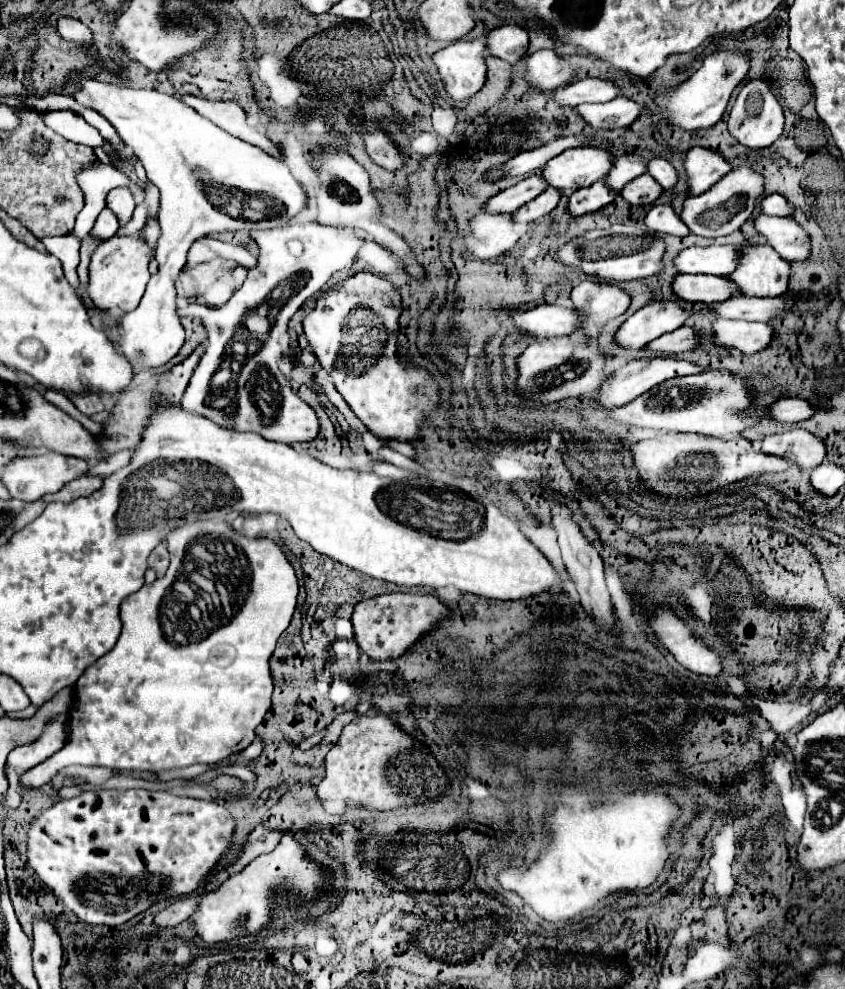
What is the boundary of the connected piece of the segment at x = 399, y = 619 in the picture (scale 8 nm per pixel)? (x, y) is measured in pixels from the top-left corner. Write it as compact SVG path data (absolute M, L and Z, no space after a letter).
M383 594L377 598L363 600L355 606L353 612L353 626L355 626L355 638L359 642L359 648L369 658L397 658L403 652L407 652L427 630L431 630L441 614L445 614L447 608L439 602L437 596L423 594Z

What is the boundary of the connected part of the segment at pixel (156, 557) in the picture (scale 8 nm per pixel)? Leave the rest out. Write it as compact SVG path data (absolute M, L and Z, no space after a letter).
M163 542L163 544L159 544L151 552L151 556L149 556L149 568L157 570L157 576L163 576L167 566L169 566L169 552L167 552L167 544Z

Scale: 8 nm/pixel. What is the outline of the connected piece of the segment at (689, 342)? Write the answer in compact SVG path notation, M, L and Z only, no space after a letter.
M681 326L669 334L659 336L657 340L649 342L645 348L651 352L661 352L663 356L677 356L681 352L693 350L697 344L699 344L699 336L691 328Z

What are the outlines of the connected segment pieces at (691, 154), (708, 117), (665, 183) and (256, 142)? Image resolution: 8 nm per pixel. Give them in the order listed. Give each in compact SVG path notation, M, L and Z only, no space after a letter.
M691 148L685 154L687 172L687 194L697 196L707 192L721 176L725 176L733 166L713 150Z
M721 48L719 52L707 56L703 60L703 66L687 82L681 82L677 88L671 88L665 92L655 92L653 102L661 110L667 112L665 120L669 126L679 126L683 130L711 128L723 116L727 102L731 98L731 92L745 78L747 70L749 70L749 58L745 54L741 54L737 50Z
M651 158L647 162L647 174L653 176L663 188L673 188L677 182L677 172L665 158Z
M183 96L181 100L187 106L195 108L205 118L209 118L211 122L215 122L225 132L229 132L253 146L259 146L261 150L265 150L269 154L277 152L277 146L259 128L249 124L245 112L235 102L211 102L211 100L203 100L197 96Z

